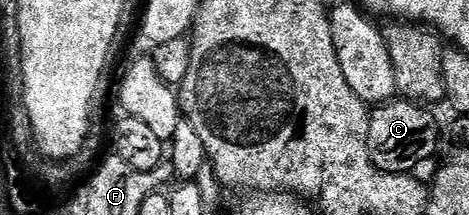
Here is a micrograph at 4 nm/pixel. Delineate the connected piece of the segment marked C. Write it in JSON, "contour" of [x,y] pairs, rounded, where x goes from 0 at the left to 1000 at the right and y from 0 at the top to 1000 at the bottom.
{"contour":[[[840,456],[793,507],[787,549],[791,753],[812,800],[872,809],[932,707],[932,558],[896,479]]]}

